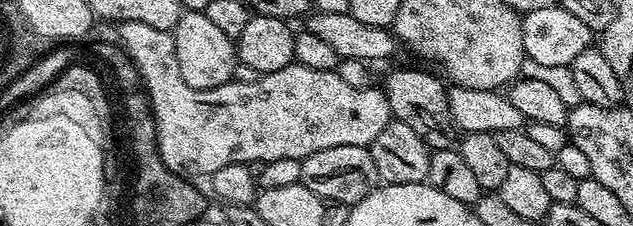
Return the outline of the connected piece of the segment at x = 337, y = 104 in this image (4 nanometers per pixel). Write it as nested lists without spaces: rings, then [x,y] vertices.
[[[122,22],[118,27],[122,37],[122,48],[132,63],[135,64],[136,70],[139,72],[139,79],[145,85],[145,95],[151,105],[151,110],[155,113],[156,118],[160,120],[160,128],[163,131],[162,160],[165,162],[165,166],[169,166],[169,170],[173,170],[178,176],[188,178],[203,176],[203,178],[209,178],[214,172],[221,170],[221,166],[229,166],[230,164],[255,166],[260,162],[279,158],[293,158],[303,161],[307,156],[315,154],[319,150],[328,150],[330,147],[368,147],[373,142],[373,138],[377,138],[377,134],[381,134],[381,130],[385,130],[387,123],[393,119],[391,107],[382,87],[358,88],[357,86],[348,86],[345,82],[341,82],[338,71],[318,72],[316,69],[310,69],[309,66],[296,62],[292,62],[289,66],[285,66],[276,72],[264,72],[259,75],[255,82],[234,81],[209,90],[197,90],[193,86],[189,86],[185,82],[185,78],[181,78],[181,70],[177,66],[177,54],[175,53],[175,38],[171,32],[156,30],[153,26],[145,26],[145,22]]]

